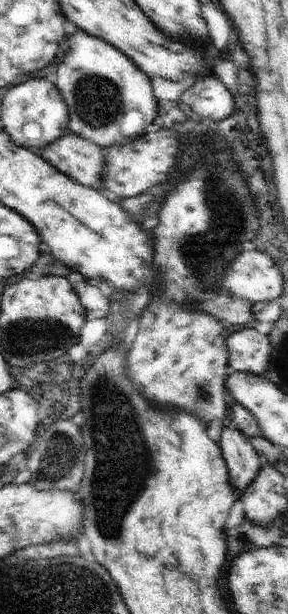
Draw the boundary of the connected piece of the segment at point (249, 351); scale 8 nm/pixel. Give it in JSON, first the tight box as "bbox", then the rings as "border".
{"bbox":[226,328,271,375],"border":[[[253,328],[237,330],[226,339],[230,372],[265,375],[271,359],[270,337]]]}

